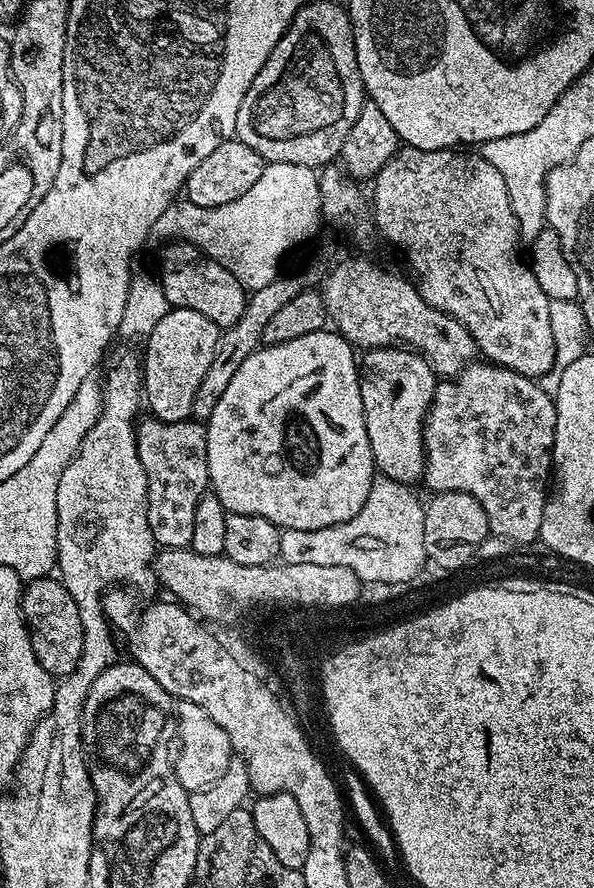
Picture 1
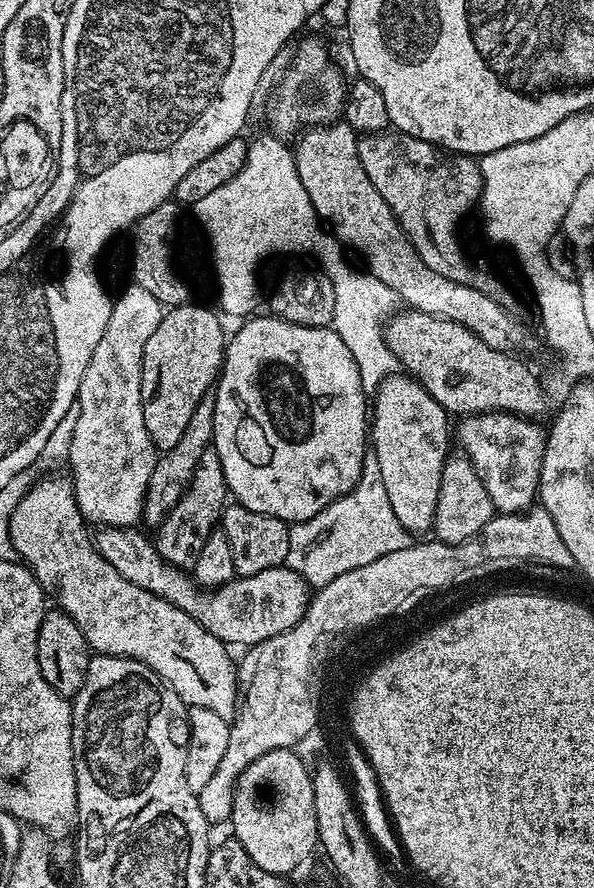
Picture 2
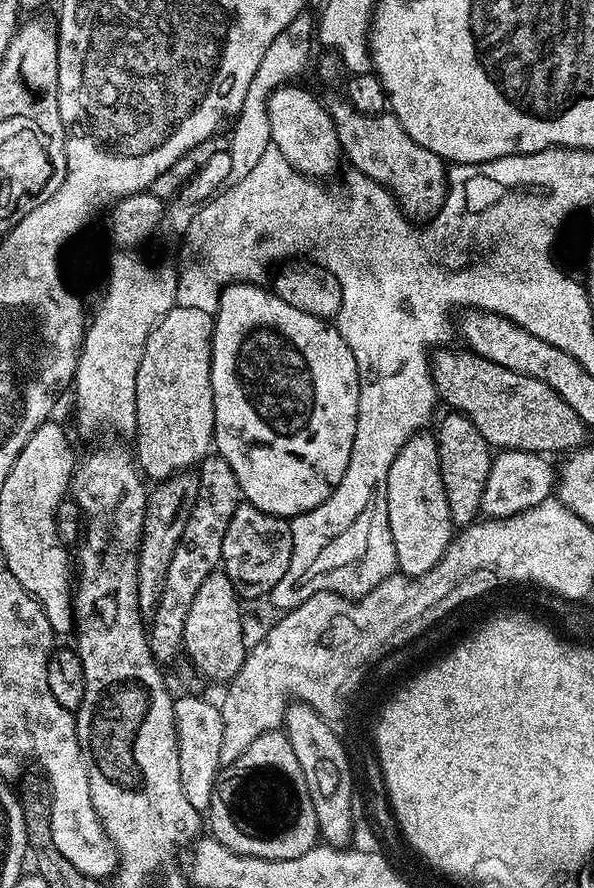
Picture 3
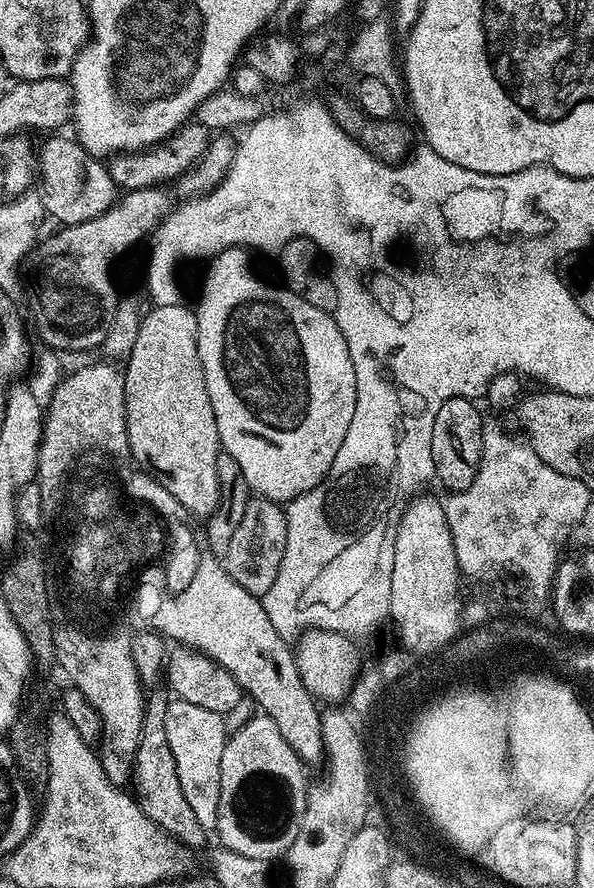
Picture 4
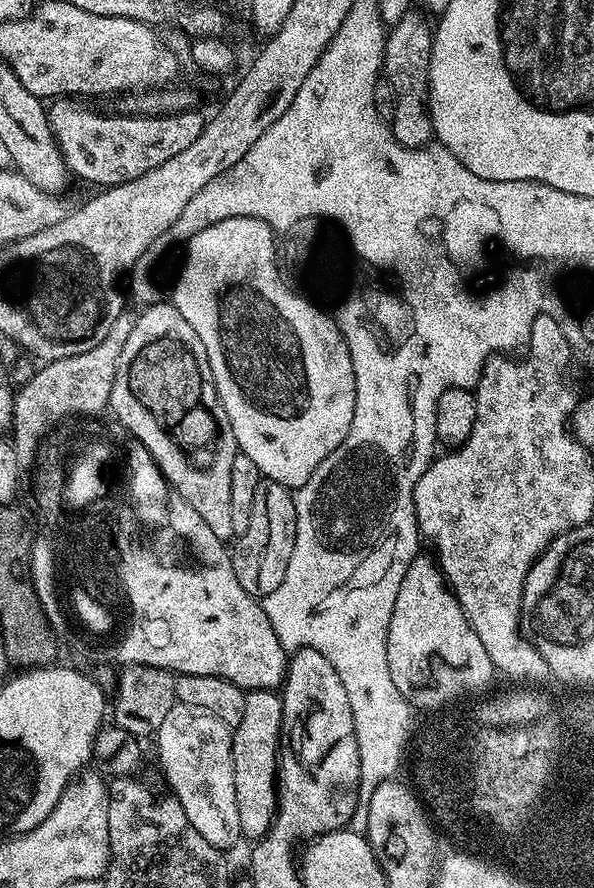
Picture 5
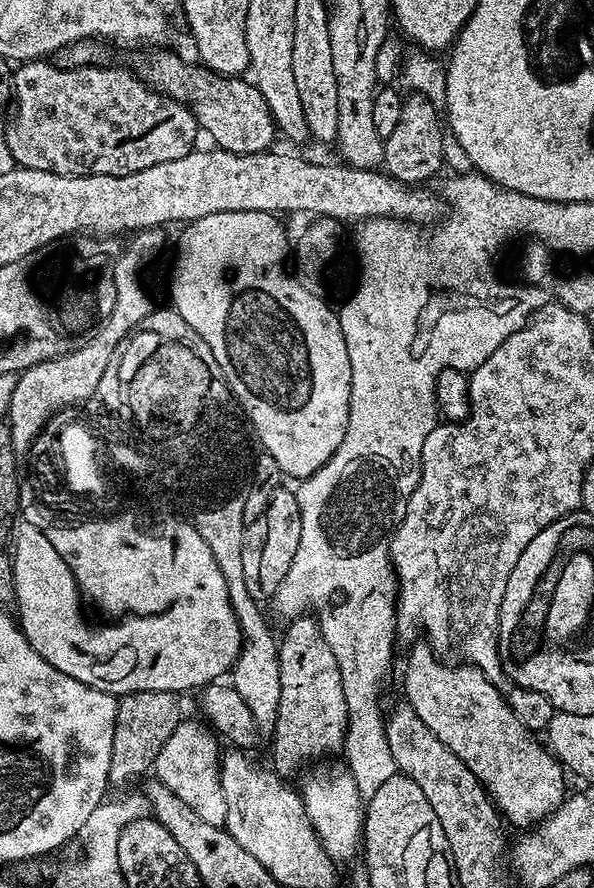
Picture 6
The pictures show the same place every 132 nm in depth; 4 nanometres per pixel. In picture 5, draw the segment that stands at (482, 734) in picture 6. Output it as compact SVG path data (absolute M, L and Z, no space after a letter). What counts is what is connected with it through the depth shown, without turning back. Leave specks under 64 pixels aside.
M418 554L410 562L406 570L406 578L402 578L402 586L398 586L398 598L394 598L394 614L390 614L388 641L386 642L386 662L390 662L390 678L394 678L394 686L398 686L398 694L406 698L413 709L440 708L447 709L447 704L468 696L471 692L487 693L492 684L492 676L497 675L486 646L482 646L482 638L470 626L462 606L448 586L448 581L440 572L440 566L431 555Z

